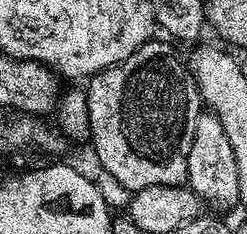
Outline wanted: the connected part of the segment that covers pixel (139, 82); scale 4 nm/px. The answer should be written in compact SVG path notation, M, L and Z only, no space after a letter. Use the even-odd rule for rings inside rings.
M152 38L146 44L142 44L129 58L125 58L120 64L114 64L111 68L106 68L104 72L97 72L90 77L86 85L87 106L89 108L89 126L91 127L90 147L95 147L95 156L99 159L99 164L120 184L123 188L138 190L149 186L165 186L171 188L175 184L183 184L187 179L187 145L179 141L179 132L183 132L183 67L184 61L179 61L177 57L170 56L167 48L158 38Z

